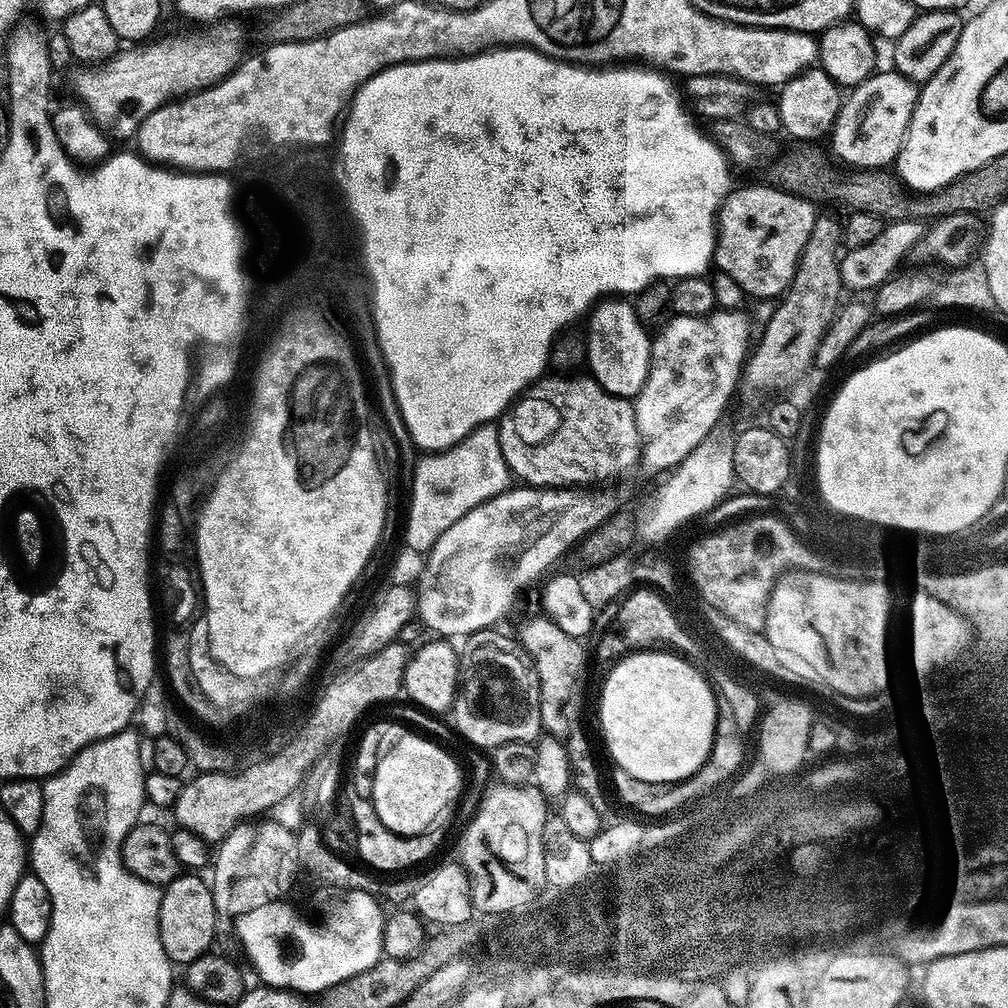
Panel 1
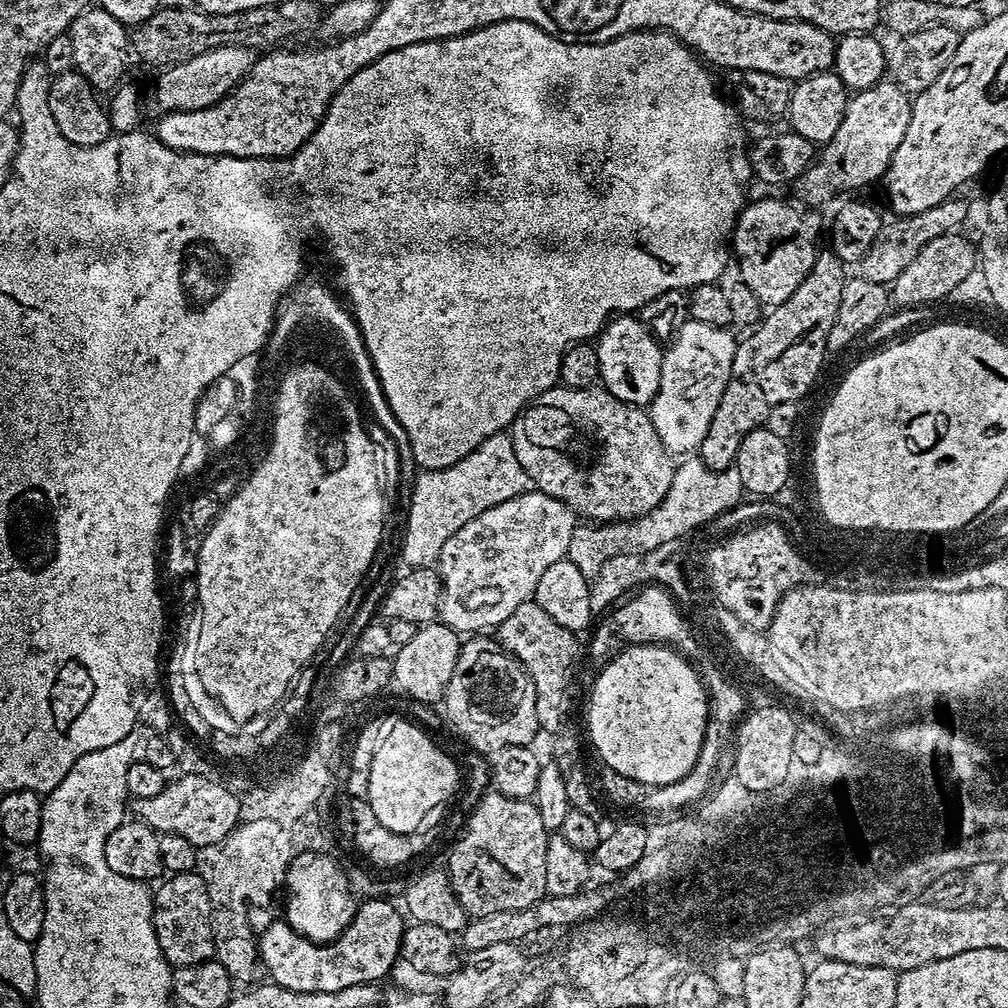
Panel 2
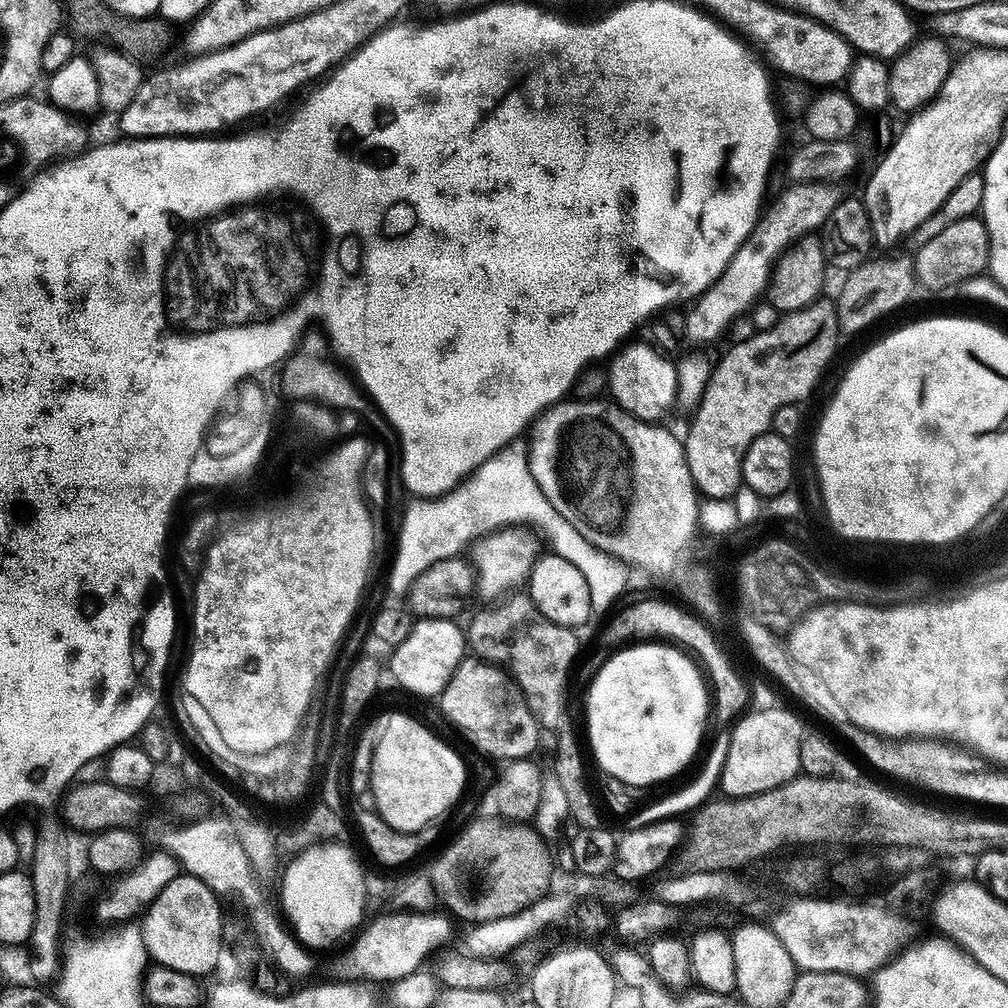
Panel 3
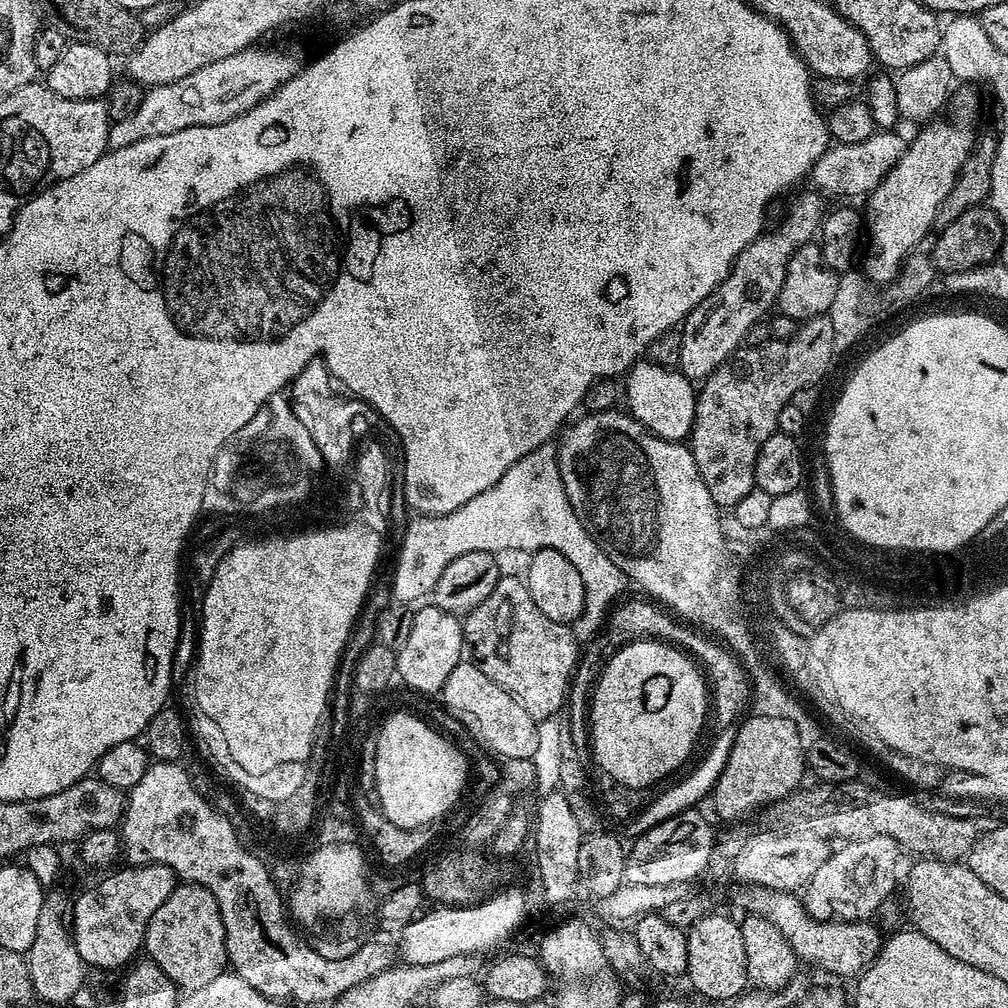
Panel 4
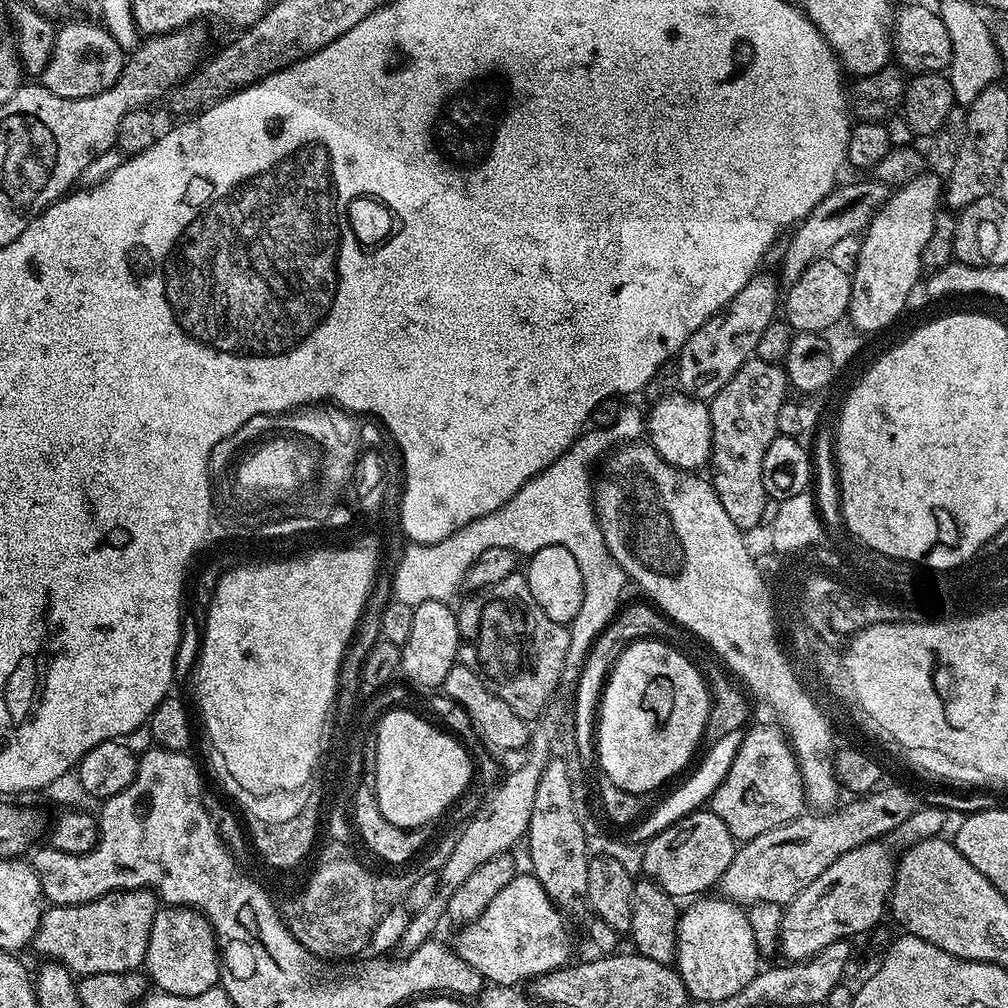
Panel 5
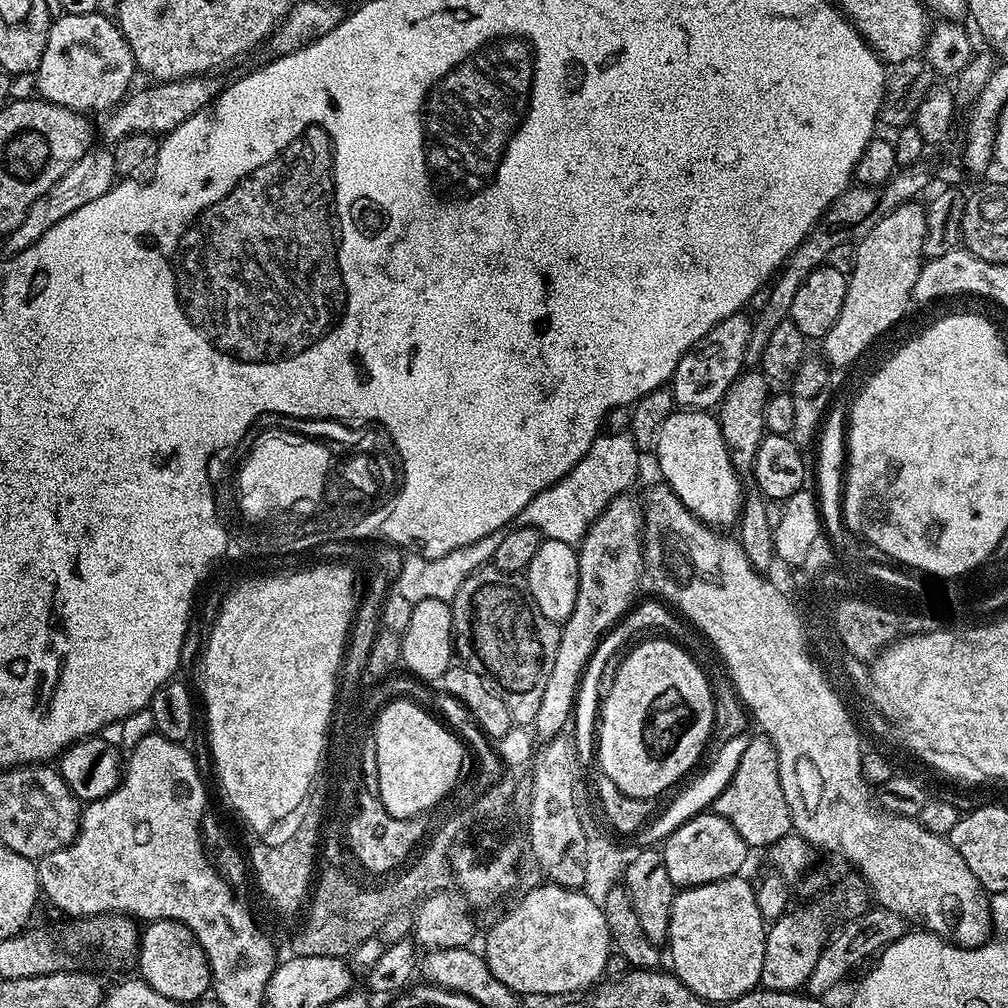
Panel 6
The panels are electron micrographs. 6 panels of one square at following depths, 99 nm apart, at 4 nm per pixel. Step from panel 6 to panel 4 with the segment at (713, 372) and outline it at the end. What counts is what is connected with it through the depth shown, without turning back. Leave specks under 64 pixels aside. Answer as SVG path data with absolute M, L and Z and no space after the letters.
M811 190L805 196L800 196L788 208L788 213L784 216L784 221L777 226L776 232L765 231L747 248L736 261L727 279L715 288L703 302L697 306L685 318L681 336L681 354L679 371L683 372L689 380L693 382L703 382L719 370L722 365L731 360L737 352L741 351L744 339L752 332L752 327L756 323L763 321L777 307L780 299L780 291L786 282L788 263L792 261L793 254L798 251L803 244L809 243L821 231L821 224L824 223L826 207L820 201L821 193Z

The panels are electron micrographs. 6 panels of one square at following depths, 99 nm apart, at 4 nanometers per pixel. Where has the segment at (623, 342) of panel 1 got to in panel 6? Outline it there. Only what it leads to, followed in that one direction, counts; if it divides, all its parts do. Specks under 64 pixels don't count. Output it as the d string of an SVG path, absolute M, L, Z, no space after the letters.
M675 410L658 432L658 444L654 451L660 467L663 483L671 488L683 504L699 520L709 526L735 525L740 518L741 473L730 462L726 442L722 438L719 419L708 410Z

